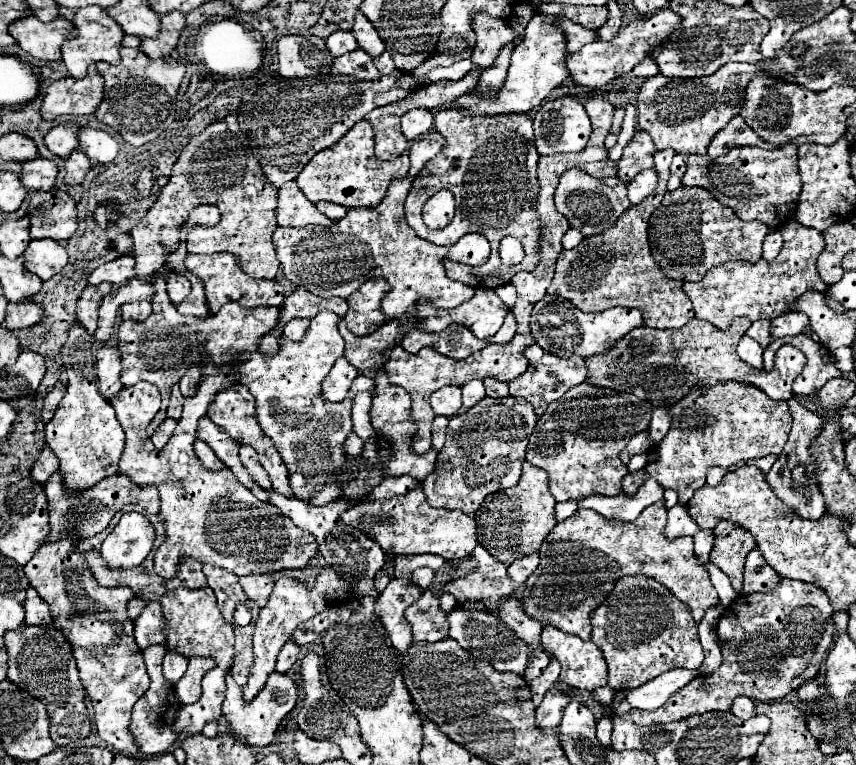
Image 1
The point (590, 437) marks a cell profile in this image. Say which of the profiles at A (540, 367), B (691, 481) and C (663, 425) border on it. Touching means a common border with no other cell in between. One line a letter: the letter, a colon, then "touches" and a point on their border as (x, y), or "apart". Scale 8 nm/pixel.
A: touches (560, 396)
B: touches (621, 481)
C: touches (650, 418)

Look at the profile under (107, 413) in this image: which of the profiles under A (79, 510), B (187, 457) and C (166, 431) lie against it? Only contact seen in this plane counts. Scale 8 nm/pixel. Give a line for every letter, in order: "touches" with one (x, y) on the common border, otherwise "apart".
A: touches (82, 488)
B: touches (118, 464)
C: apart

